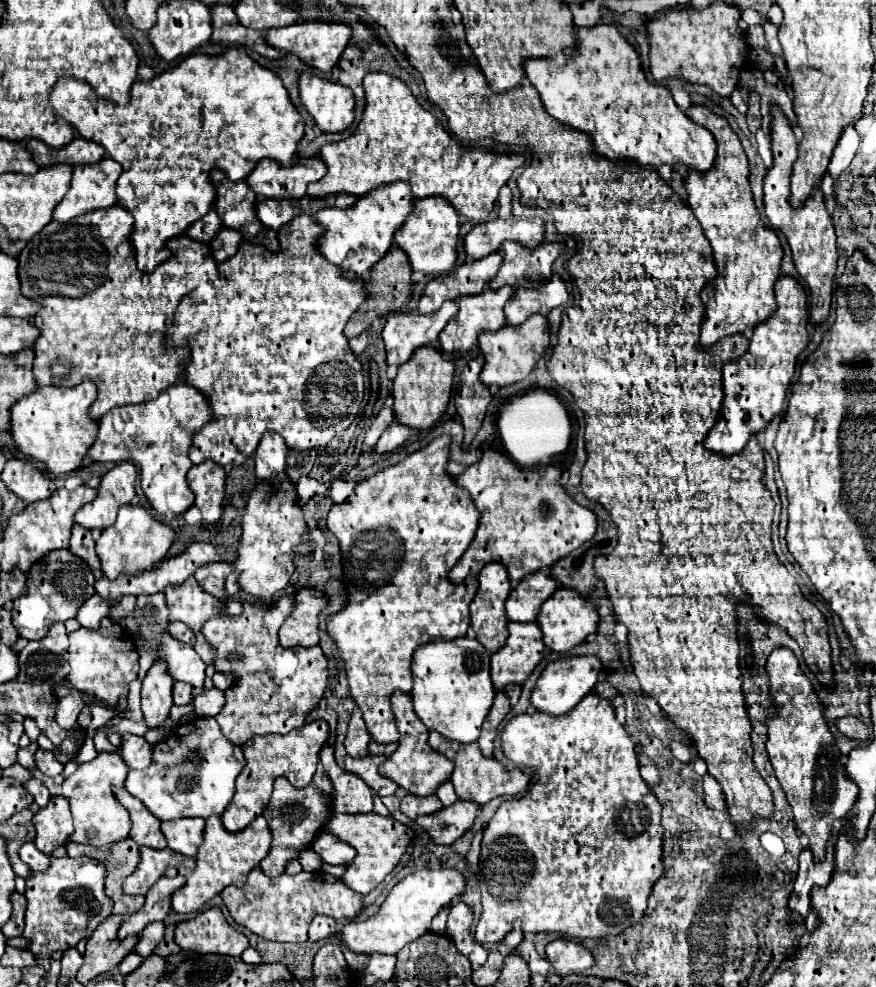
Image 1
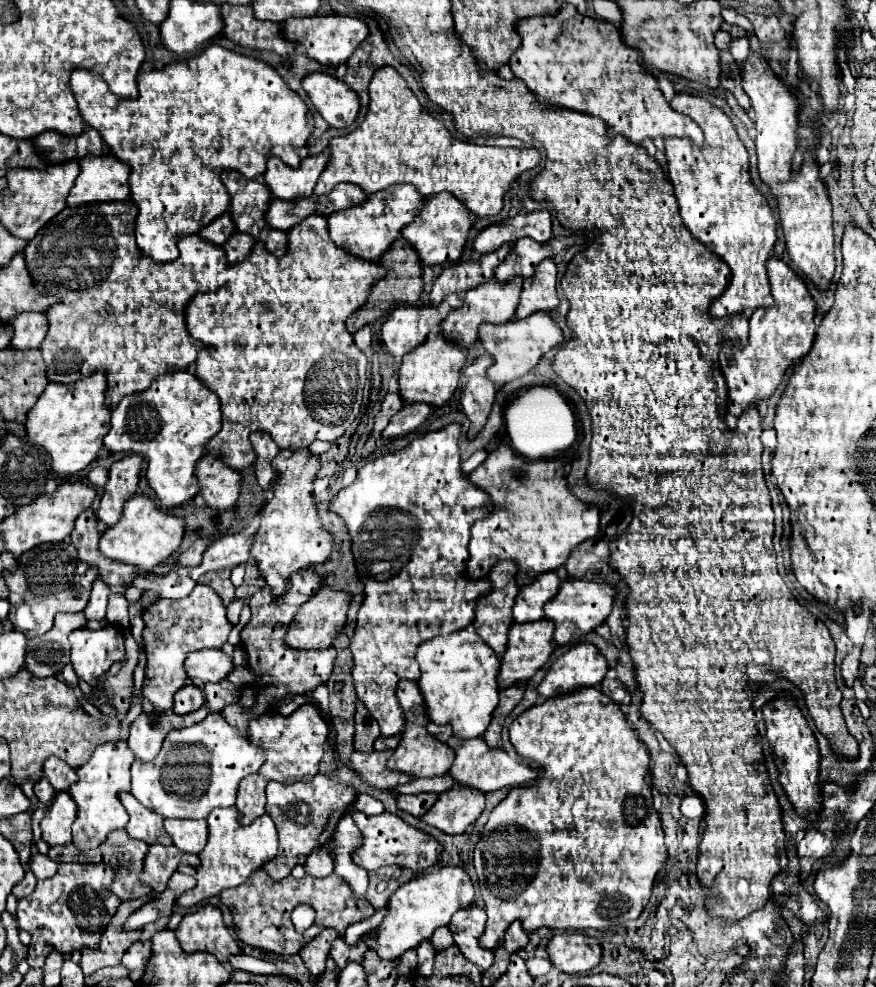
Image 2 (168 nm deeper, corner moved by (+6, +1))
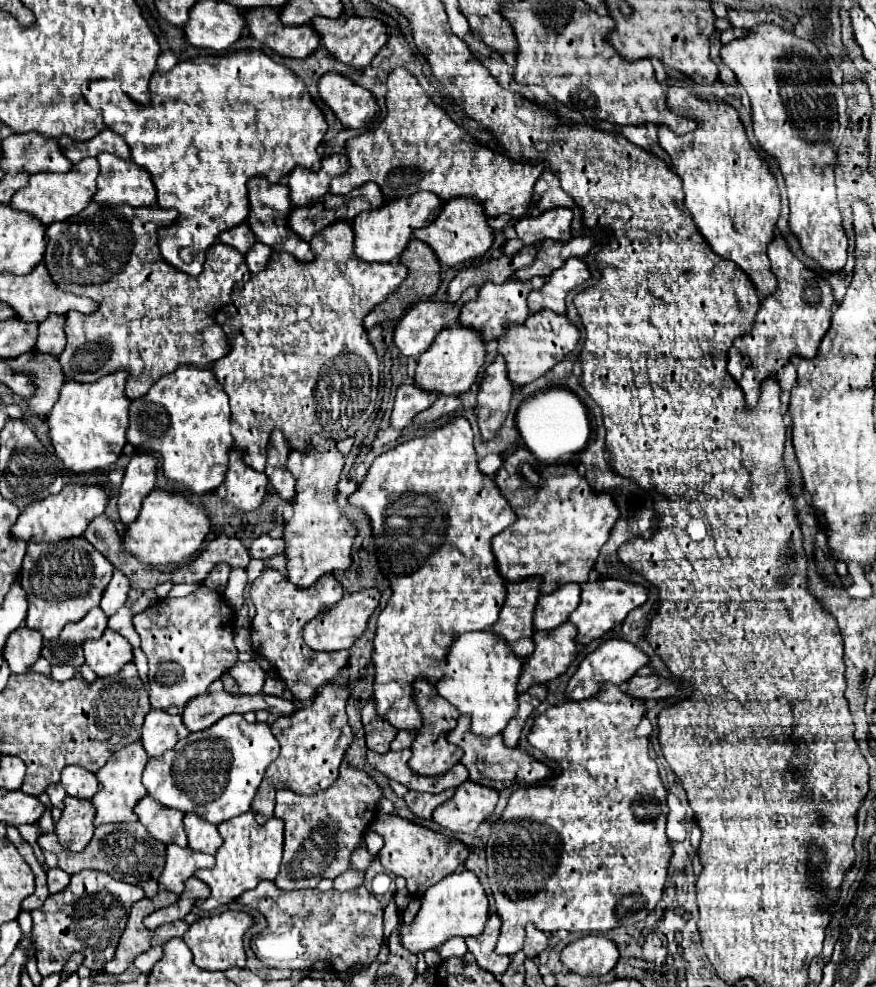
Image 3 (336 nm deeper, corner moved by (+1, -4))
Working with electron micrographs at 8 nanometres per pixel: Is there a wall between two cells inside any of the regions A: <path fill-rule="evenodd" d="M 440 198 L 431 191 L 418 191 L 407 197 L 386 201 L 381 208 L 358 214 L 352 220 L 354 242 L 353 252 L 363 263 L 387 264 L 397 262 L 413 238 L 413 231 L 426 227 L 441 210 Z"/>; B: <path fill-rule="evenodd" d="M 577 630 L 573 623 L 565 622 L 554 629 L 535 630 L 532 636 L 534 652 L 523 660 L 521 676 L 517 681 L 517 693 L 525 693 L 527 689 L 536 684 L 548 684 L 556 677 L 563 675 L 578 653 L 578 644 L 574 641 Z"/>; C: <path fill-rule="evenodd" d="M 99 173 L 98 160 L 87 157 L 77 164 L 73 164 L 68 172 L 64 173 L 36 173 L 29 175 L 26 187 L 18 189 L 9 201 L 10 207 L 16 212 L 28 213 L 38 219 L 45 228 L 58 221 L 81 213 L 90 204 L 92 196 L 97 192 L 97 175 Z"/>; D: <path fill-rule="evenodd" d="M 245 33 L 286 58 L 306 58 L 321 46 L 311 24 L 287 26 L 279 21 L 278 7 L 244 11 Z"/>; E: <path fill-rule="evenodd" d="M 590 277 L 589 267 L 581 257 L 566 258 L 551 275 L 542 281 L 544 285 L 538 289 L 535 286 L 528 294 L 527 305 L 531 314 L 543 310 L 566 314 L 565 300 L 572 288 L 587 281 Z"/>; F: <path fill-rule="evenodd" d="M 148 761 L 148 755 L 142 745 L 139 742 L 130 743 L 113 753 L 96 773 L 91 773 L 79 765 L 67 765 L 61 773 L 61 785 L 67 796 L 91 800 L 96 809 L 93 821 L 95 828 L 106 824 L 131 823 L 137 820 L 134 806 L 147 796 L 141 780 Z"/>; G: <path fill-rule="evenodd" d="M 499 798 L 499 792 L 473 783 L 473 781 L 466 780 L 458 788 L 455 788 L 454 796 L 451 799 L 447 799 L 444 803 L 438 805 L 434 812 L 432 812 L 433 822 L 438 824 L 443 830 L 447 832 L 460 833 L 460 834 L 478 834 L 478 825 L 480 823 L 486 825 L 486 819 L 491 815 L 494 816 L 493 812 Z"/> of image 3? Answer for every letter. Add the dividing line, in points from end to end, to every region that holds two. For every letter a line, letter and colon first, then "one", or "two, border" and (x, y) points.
A: one
B: one
C: one
D: one
E: one
F: two, border (95, 773), (100, 787), (91, 799)
G: one

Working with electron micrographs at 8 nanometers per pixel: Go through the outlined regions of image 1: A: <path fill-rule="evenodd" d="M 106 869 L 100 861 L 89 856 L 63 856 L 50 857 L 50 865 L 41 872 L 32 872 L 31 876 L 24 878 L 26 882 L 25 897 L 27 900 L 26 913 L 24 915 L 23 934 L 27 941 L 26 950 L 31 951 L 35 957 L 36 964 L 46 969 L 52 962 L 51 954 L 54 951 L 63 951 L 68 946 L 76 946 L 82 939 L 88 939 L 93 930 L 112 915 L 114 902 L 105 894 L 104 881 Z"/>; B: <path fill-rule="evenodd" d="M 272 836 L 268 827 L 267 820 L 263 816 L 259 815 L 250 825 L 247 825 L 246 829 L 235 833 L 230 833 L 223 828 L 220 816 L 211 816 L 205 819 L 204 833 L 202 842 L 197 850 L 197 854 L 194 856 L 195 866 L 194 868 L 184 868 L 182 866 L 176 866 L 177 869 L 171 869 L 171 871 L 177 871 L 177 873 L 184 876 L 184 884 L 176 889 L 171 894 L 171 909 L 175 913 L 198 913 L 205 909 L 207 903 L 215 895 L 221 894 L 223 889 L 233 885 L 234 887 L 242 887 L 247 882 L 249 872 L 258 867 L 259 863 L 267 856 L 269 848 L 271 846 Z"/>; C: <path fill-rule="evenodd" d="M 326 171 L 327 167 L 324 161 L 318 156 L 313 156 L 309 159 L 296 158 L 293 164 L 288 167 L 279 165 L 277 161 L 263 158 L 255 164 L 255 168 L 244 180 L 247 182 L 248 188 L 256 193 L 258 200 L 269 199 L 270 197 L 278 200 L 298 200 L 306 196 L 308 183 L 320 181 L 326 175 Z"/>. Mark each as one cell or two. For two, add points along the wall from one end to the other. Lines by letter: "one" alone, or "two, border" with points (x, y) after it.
A: one
B: one
C: one

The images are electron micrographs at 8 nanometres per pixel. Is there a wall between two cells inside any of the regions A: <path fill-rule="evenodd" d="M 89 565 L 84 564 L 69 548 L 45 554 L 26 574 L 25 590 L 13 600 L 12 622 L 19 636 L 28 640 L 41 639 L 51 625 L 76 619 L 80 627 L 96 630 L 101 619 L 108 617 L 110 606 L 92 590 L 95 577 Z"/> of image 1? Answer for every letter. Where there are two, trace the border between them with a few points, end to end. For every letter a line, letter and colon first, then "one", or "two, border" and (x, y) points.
A: two, border (93, 595), (76, 610), (74, 618)

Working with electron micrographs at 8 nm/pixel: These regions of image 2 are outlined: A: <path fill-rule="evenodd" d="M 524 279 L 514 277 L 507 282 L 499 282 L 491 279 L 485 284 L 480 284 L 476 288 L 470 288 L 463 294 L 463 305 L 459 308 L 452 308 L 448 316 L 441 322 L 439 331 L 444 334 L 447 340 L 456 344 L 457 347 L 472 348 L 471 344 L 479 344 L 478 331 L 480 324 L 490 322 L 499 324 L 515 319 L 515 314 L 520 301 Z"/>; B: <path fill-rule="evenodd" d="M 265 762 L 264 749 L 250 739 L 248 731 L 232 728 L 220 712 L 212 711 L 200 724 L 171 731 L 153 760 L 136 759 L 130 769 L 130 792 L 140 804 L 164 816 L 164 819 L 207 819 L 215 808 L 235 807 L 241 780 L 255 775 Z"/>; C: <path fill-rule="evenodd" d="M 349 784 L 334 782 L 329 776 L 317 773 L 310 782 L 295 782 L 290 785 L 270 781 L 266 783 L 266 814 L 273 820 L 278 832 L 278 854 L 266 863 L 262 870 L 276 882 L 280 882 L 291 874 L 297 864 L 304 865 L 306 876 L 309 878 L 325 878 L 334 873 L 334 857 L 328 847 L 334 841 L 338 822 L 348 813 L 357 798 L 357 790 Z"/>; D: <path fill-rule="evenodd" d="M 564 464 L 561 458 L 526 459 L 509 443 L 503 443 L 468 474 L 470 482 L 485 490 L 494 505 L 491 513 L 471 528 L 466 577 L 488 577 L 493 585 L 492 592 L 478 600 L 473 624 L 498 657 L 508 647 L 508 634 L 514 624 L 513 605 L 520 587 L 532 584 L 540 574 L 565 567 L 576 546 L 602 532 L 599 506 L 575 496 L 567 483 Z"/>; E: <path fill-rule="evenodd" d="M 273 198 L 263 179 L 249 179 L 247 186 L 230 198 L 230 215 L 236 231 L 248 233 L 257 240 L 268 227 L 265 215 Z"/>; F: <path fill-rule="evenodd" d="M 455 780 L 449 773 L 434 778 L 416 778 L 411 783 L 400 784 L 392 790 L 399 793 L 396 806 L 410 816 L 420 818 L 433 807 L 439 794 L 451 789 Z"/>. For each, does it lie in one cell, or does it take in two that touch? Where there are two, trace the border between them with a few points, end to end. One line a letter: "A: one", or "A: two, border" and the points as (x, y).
A: one
B: one
C: two, border (327, 845), (315, 850), (307, 858), (304, 865)
D: two, border (488, 576), (487, 574), (500, 561), (511, 560), (518, 566), (515, 581), (520, 586)
E: one
F: two, border (400, 795), (402, 793), (420, 792), (432, 792), (437, 795)

